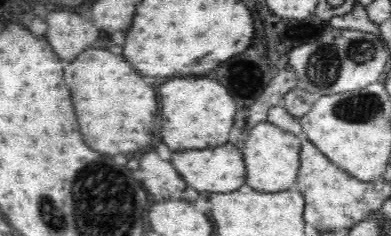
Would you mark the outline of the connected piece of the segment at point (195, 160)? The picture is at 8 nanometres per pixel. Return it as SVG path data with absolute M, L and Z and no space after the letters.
M229 142L211 149L205 147L204 149L173 151L170 161L173 169L184 179L184 183L196 191L226 194L228 191L238 190L240 186L246 185L245 164L241 149Z

